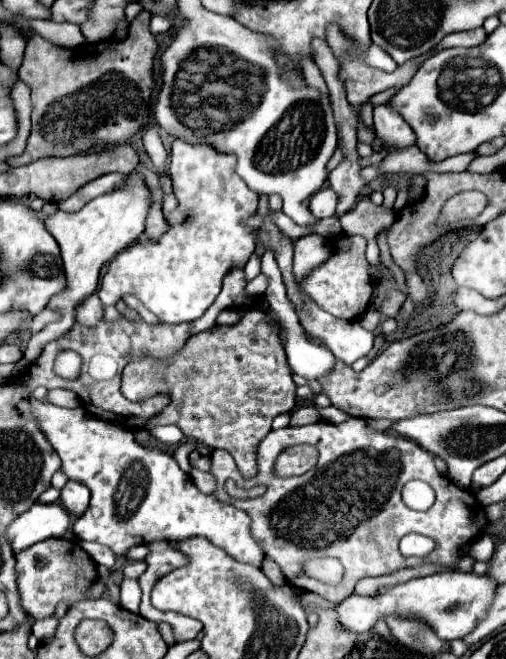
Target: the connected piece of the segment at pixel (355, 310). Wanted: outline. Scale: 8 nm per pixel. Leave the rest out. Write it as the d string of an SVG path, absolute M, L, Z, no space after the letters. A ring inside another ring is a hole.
M357 234L343 236L343 238L349 244L349 250L343 250L337 244L337 240L333 240L331 258L325 264L321 264L319 268L315 268L311 274L307 274L301 280L301 288L311 300L315 300L325 312L333 314L335 318L357 320L361 314L367 312L371 294L373 294L373 278L367 272L369 262L365 260L365 244L367 242L363 236L357 236Z

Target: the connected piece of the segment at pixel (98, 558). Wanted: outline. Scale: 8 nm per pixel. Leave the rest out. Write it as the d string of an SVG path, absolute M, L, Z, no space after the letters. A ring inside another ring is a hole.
M80 541L79 545L97 565L112 567L116 562L114 553L99 543Z

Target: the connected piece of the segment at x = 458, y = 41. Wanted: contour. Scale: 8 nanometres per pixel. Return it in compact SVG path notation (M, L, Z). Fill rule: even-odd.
M475 28L475 30L467 30L467 32L455 32L449 34L441 40L441 44L437 46L437 50L443 48L453 48L453 46L479 46L485 40L487 32L483 28Z

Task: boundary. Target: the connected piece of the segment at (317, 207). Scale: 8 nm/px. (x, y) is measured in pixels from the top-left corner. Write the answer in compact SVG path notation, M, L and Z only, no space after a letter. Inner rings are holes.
M321 188L319 192L315 192L311 196L311 202L309 202L309 208L313 212L313 216L317 220L323 220L323 218L331 218L335 216L335 208L339 204L339 196L333 188Z

